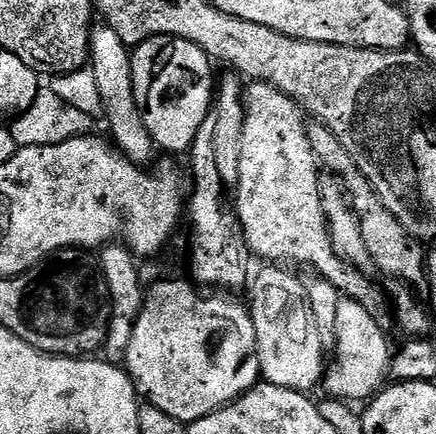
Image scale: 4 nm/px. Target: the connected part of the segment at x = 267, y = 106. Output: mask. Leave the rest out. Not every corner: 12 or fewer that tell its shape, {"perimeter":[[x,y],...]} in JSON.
{"perimeter":[[244,91],[235,209],[250,255],[306,266],[375,321],[391,304],[333,247],[306,115]]}

